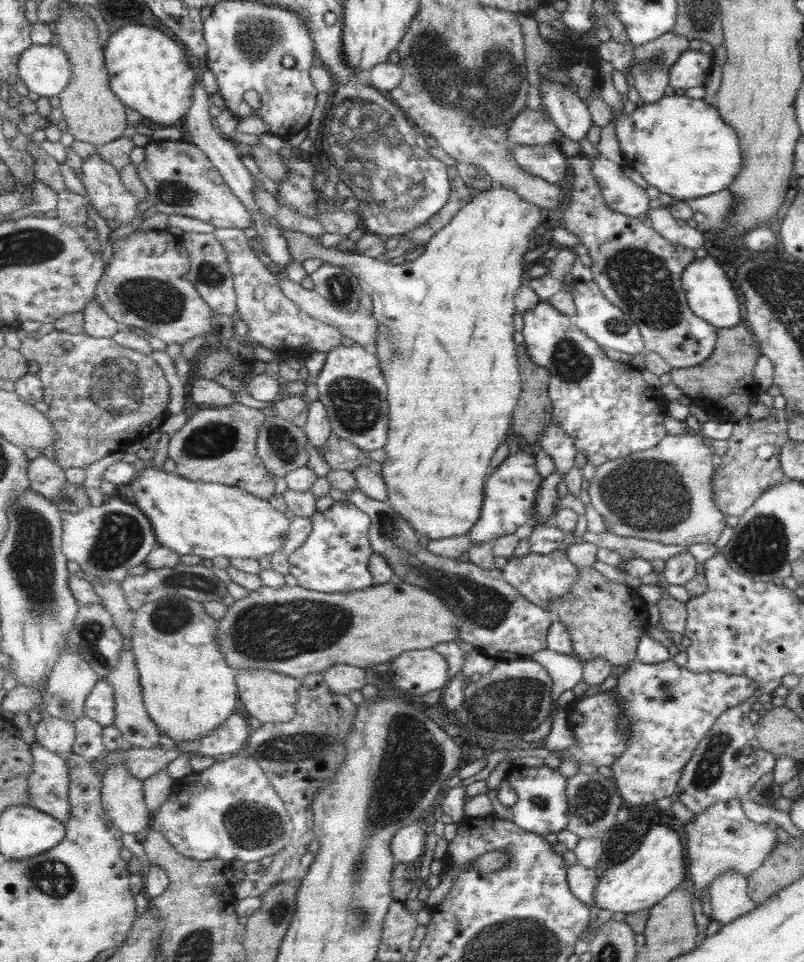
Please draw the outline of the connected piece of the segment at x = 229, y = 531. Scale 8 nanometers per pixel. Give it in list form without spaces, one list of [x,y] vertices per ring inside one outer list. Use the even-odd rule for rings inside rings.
[[[147,464],[137,478],[129,484],[134,503],[153,524],[156,540],[162,547],[168,547],[179,554],[195,554],[206,558],[225,556],[231,558],[263,558],[280,552],[289,533],[291,519],[284,512],[271,506],[267,499],[251,494],[237,486],[223,483],[194,482],[176,473],[169,474],[163,468]]]

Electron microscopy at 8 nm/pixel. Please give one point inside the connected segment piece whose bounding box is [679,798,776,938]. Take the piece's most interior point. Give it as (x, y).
(720, 837)

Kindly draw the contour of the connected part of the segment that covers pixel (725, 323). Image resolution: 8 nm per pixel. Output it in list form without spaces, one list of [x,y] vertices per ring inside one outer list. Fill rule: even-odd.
[[[711,256],[696,258],[684,272],[682,283],[686,290],[686,297],[690,303],[691,310],[694,310],[699,318],[705,319],[711,326],[729,328],[739,322],[739,302],[737,296],[725,276],[725,272],[717,266],[717,262]]]

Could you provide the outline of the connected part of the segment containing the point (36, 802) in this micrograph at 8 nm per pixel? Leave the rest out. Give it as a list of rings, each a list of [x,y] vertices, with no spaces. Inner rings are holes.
[[[36,741],[32,750],[34,769],[28,778],[30,805],[66,824],[71,814],[70,769],[59,753]]]

